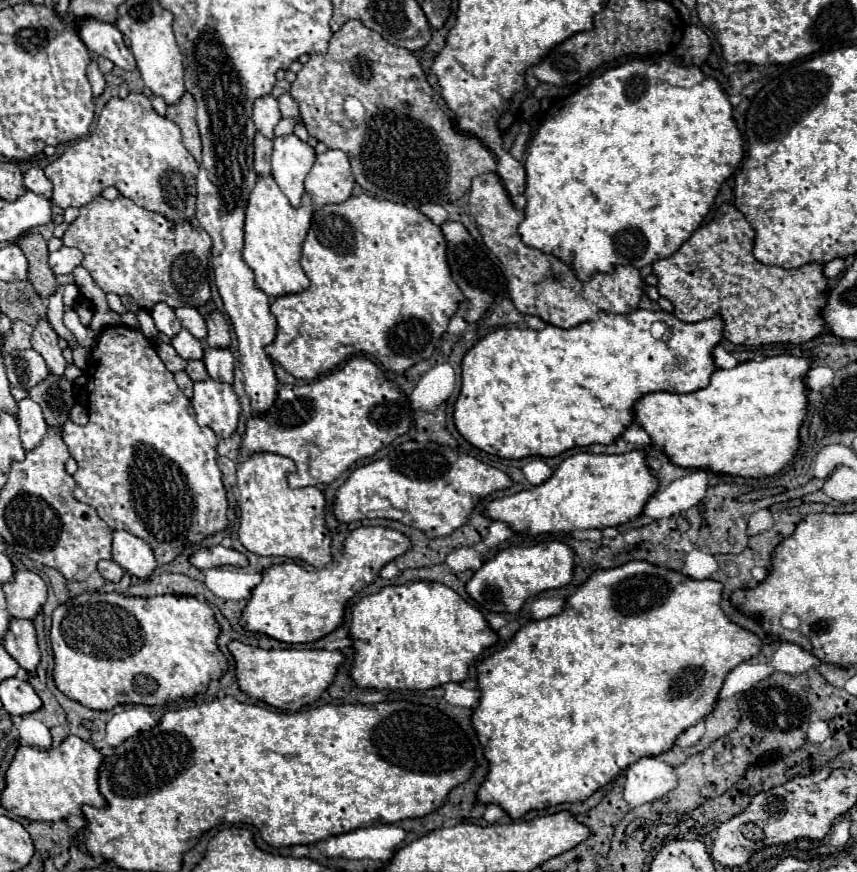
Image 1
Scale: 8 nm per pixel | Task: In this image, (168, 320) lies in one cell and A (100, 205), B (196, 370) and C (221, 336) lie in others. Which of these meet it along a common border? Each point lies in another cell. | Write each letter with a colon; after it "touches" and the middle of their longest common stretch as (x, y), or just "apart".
A: touches (165, 303)
B: apart
C: apart

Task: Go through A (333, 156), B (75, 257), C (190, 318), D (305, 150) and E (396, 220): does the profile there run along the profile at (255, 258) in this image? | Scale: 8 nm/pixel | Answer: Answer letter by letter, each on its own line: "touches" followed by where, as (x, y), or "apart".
A: touches (311, 198)
B: apart
C: apart
D: touches (285, 194)
E: touches (300, 263)

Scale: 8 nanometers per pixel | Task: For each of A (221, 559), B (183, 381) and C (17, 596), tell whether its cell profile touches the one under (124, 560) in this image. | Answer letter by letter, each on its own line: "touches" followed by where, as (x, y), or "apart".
A: apart
B: apart
C: apart

